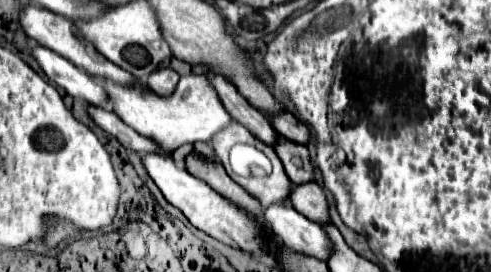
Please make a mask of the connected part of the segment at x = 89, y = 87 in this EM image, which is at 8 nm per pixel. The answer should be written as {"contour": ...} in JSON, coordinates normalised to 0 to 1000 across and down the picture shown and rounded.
{"contour":[[[79,162],[67,176],[67,206],[84,235],[96,287],[108,294],[112,309],[120,309],[124,324],[132,324],[136,346],[145,346],[149,360],[161,360],[185,390],[222,397],[218,338],[173,257],[157,250],[136,213],[128,213],[128,206],[112,199],[108,184],[88,176]]]}

